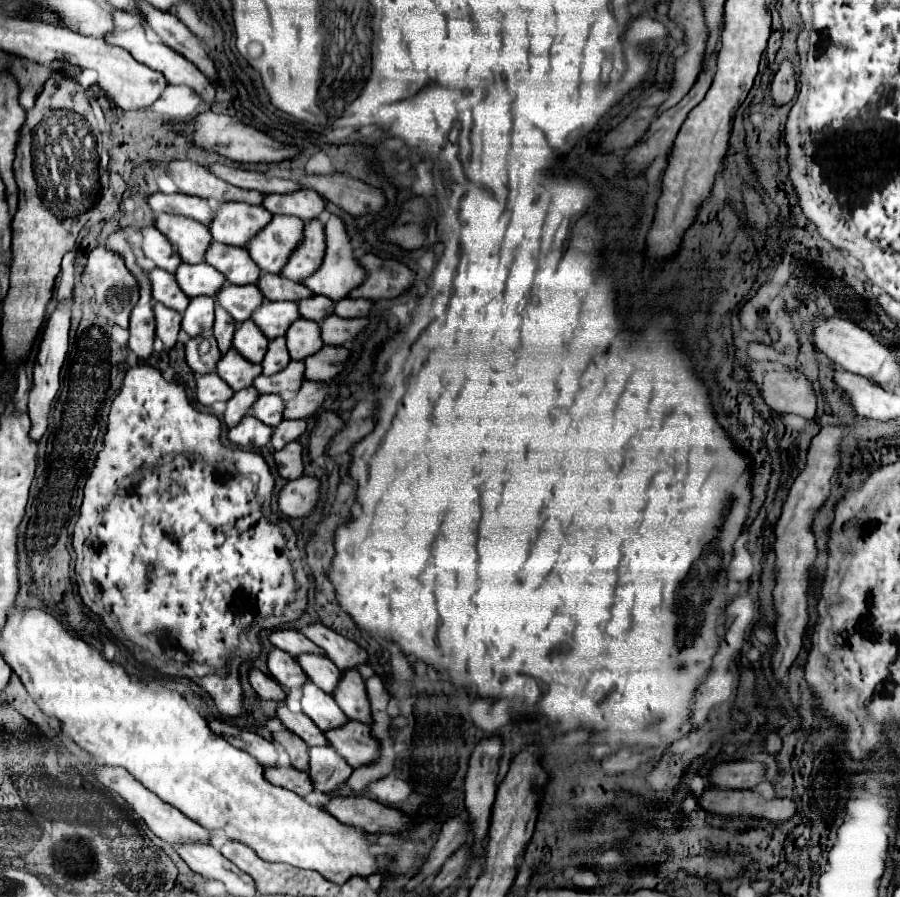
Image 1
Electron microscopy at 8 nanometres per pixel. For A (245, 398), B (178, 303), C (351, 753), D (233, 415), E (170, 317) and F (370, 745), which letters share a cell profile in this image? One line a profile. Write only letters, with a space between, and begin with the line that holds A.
A D
B
C F
E

